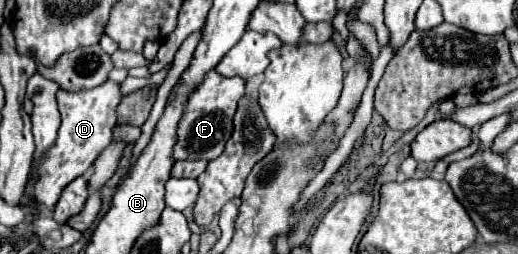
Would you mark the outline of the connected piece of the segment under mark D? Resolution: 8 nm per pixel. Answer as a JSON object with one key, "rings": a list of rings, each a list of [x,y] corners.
{"rings":[[[107,81],[97,89],[89,89],[85,93],[65,93],[57,91],[57,103],[61,113],[61,125],[55,145],[45,153],[37,169],[35,185],[27,185],[27,193],[47,209],[53,209],[61,191],[77,177],[85,175],[95,157],[105,149],[113,137],[113,127],[117,125],[117,105],[121,101],[121,85],[115,81]]]}

